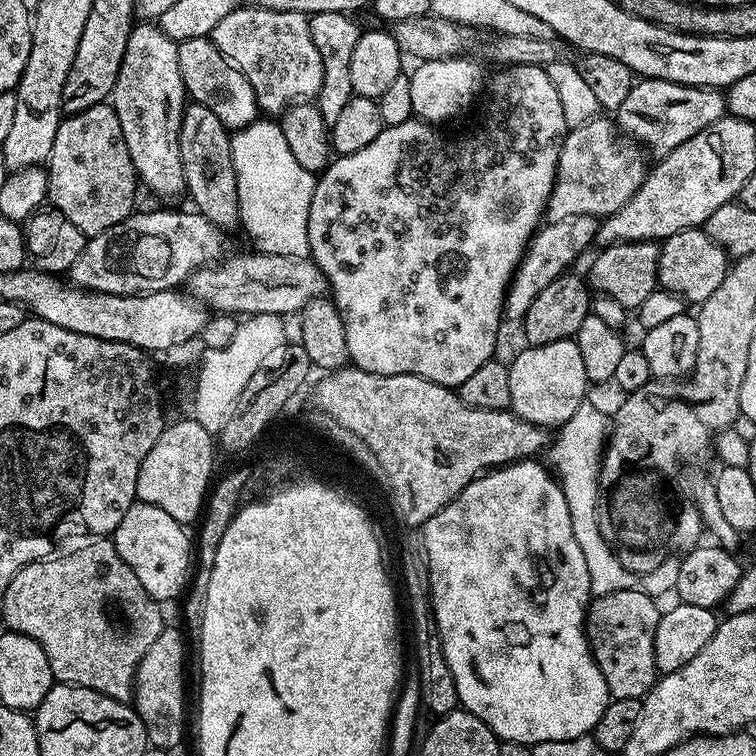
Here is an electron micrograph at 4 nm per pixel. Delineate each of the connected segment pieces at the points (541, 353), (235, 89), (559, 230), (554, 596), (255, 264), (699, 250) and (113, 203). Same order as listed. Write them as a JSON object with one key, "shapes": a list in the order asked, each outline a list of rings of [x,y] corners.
{"shapes":[[[[575,339],[559,340],[549,344],[524,346],[508,364],[510,374],[511,411],[526,422],[534,422],[549,430],[559,429],[570,419],[574,410],[585,403],[584,396],[590,389],[586,369],[582,362],[582,350]]],[[[209,37],[179,41],[178,66],[182,70],[185,93],[195,103],[214,110],[214,114],[218,114],[225,128],[239,130],[247,128],[257,120],[258,109],[252,81],[247,80],[237,68],[228,64],[228,59],[212,45]]],[[[575,216],[545,223],[529,240],[516,273],[512,275],[508,295],[504,298],[504,316],[516,322],[523,321],[526,310],[530,310],[530,302],[534,302],[534,298],[554,282],[554,278],[565,275],[571,269],[568,267],[587,250],[588,243],[591,245],[595,241],[597,227],[595,216]]],[[[536,458],[518,460],[515,464],[509,464],[502,468],[493,468],[485,472],[483,476],[478,476],[476,479],[470,481],[446,507],[438,510],[438,514],[434,514],[422,526],[424,549],[428,555],[428,585],[432,591],[432,613],[436,619],[436,632],[440,636],[440,645],[444,651],[444,657],[450,666],[450,674],[454,674],[454,686],[458,690],[458,698],[460,699],[459,707],[468,711],[470,714],[474,714],[482,722],[486,722],[486,726],[490,726],[490,730],[495,734],[497,740],[505,744],[527,744],[529,746],[541,744],[542,742],[562,742],[570,738],[589,735],[598,726],[598,718],[602,718],[606,706],[610,703],[606,678],[602,678],[602,670],[598,670],[596,660],[588,648],[588,635],[584,632],[584,618],[588,611],[590,597],[592,596],[592,583],[590,582],[590,574],[586,570],[586,558],[582,558],[582,546],[578,546],[578,538],[574,538],[572,519],[570,518],[570,506],[566,502],[566,494],[561,490],[560,482],[556,479],[555,475],[543,463],[540,465],[540,462]]],[[[257,250],[251,251],[250,256],[234,256],[213,262],[207,268],[200,268],[192,273],[186,281],[188,295],[200,301],[205,306],[211,306],[224,314],[274,314],[275,316],[287,317],[288,312],[299,313],[301,308],[312,300],[319,300],[329,291],[328,280],[322,274],[320,267],[312,259],[299,260],[289,256],[275,256]]],[[[703,227],[678,230],[678,234],[668,236],[662,241],[658,258],[658,284],[663,291],[683,296],[689,305],[704,303],[726,278],[730,267],[730,257],[714,238],[704,232]]],[[[103,102],[92,105],[81,112],[71,113],[61,119],[58,134],[54,134],[54,146],[46,161],[48,177],[47,199],[55,211],[60,212],[85,237],[91,238],[102,234],[102,230],[110,230],[110,226],[118,226],[126,217],[133,215],[136,204],[136,188],[138,177],[136,167],[130,158],[130,150],[126,150],[126,138],[122,138],[122,126],[118,122],[118,114],[111,103]]]]}

